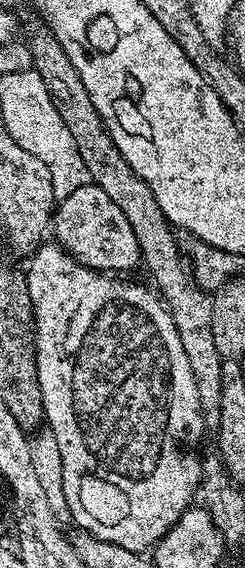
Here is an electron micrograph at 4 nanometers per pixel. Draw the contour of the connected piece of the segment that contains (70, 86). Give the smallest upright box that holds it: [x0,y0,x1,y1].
[26,26,225,431]

